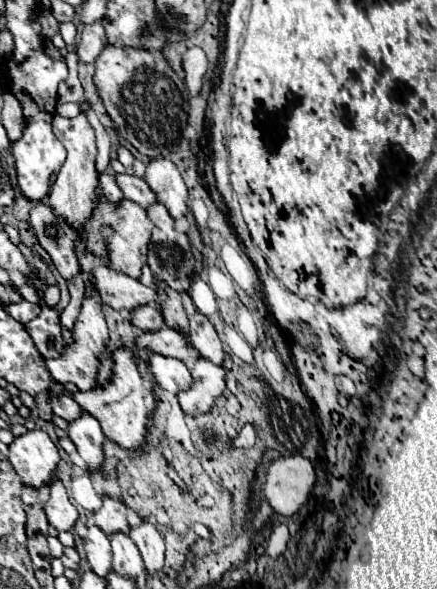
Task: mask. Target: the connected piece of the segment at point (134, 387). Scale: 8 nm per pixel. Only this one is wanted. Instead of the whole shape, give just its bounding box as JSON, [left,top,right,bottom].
[57,347,157,451]

